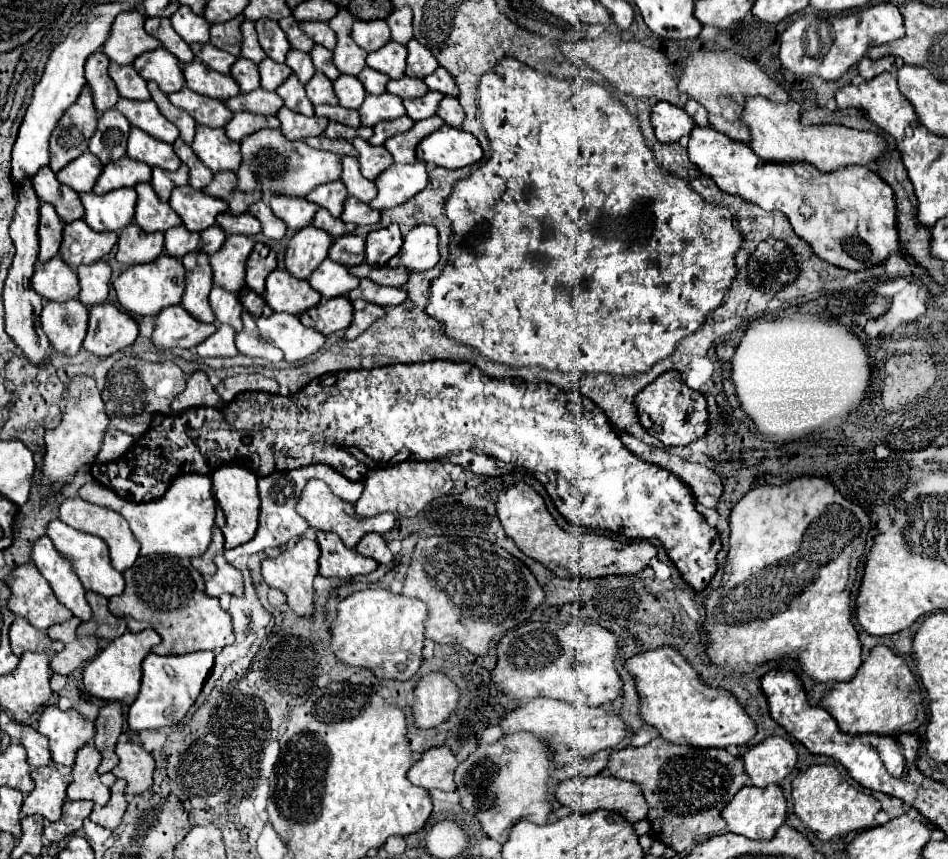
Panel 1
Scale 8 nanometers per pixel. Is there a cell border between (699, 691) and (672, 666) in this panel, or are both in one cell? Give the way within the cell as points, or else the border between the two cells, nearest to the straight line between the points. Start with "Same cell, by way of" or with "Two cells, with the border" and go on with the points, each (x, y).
Same cell, by way of (685, 683)

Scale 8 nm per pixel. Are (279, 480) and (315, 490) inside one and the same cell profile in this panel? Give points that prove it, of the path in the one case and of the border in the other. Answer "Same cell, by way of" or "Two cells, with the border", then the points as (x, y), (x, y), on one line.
Two cells, with the border (310, 528), (310, 524), (296, 511), (296, 505), (300, 501), (304, 487), (312, 479), (325, 481), (334, 495), (348, 501), (348, 503), (354, 504)

